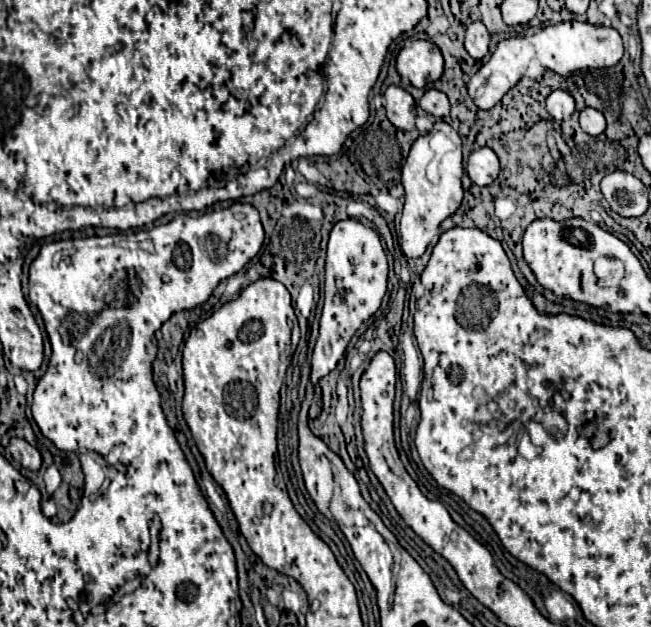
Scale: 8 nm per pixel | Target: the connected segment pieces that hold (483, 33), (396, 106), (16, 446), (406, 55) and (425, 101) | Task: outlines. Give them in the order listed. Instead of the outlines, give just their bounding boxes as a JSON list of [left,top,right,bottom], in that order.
[[465,22,489,60],[383,86,415,130],[9,438,41,470],[395,40,443,88],[419,88,449,118]]

